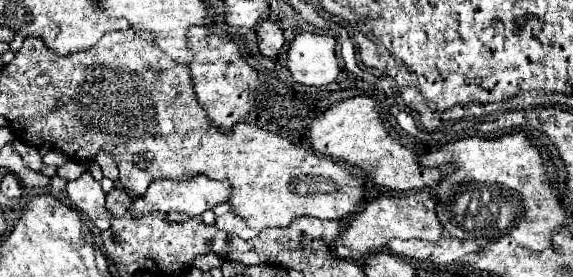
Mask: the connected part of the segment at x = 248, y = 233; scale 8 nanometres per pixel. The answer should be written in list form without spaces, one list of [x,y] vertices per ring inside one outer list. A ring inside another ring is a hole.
[[[225,213],[225,215],[217,217],[217,223],[215,223],[215,225],[217,225],[219,229],[225,229],[227,233],[233,233],[233,235],[241,237],[241,239],[253,239],[253,237],[259,235],[257,229],[247,227],[247,223],[245,223],[241,217],[237,217],[235,213]]]

